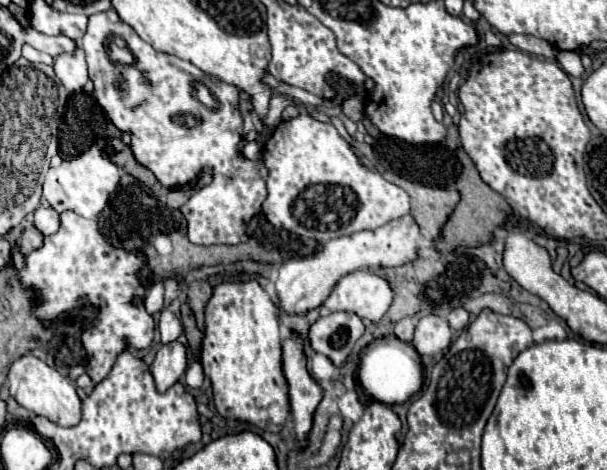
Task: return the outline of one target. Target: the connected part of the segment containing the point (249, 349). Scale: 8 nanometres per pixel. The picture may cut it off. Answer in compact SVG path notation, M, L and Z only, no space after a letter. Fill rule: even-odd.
M256 279L228 281L214 287L204 309L206 331L200 363L212 381L214 405L222 417L254 423L278 433L290 415L288 385L282 373L282 347L276 303Z

